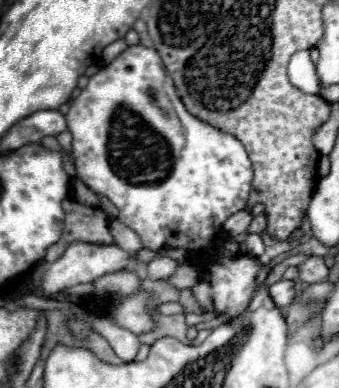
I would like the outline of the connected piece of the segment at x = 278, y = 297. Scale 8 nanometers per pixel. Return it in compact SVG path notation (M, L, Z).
M278 281L268 291L270 291L270 297L272 297L272 301L274 301L276 307L286 307L296 297L294 281Z

